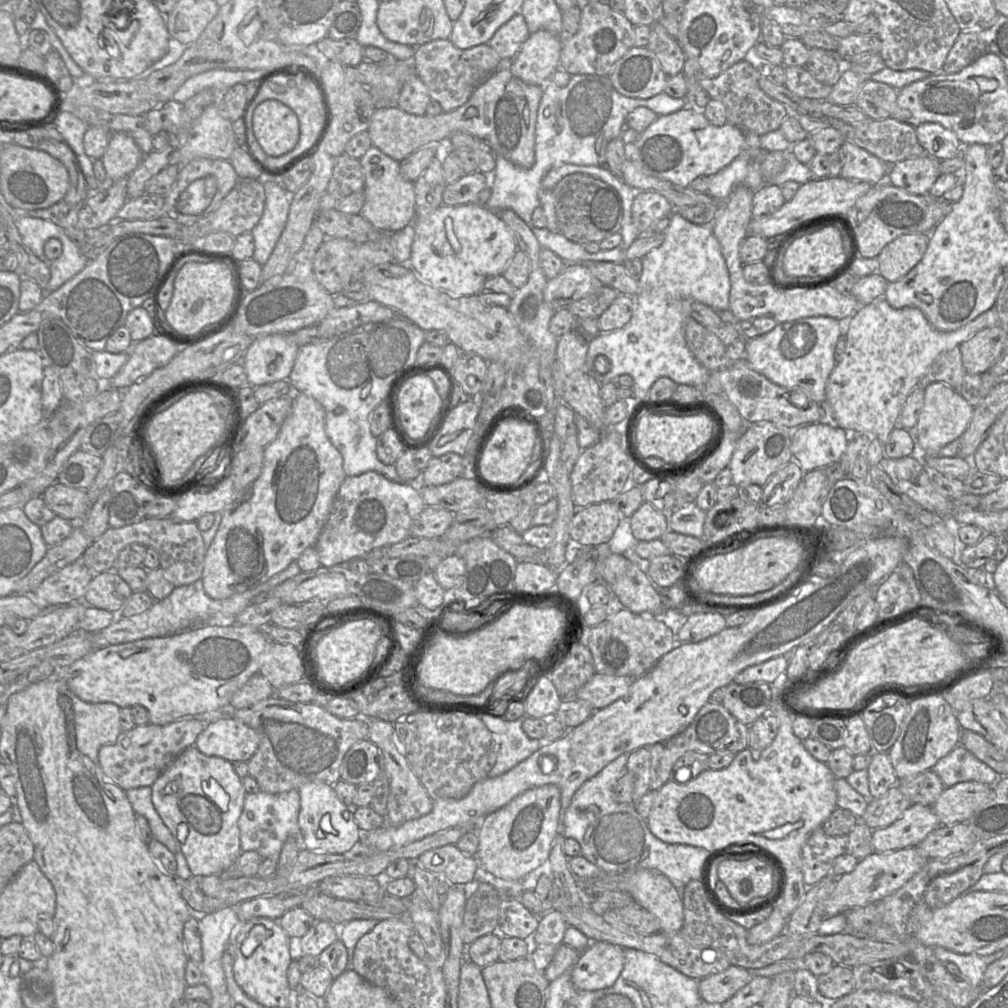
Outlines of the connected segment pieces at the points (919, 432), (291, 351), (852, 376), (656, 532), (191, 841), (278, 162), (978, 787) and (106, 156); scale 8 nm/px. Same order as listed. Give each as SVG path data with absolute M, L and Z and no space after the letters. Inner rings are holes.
M933 382L925 388L924 405L916 426L910 429L917 444L920 457L938 456L939 451L950 442L961 437L966 431L974 412L974 407L966 399L944 382Z
M269 334L253 338L241 362L247 375L246 385L255 388L283 379L289 380L298 350L299 345L291 334Z
M879 297L841 322L846 347L826 384L830 419L824 421L834 421L844 430L873 433L883 443L884 449L890 433L899 426L899 416L908 395L935 359L976 332L999 325L999 316L992 307L957 330L940 331L929 323L919 308L895 309L884 297Z
M643 501L630 517L630 526L637 541L661 539L669 530L668 514Z
M191 746L181 752L159 775L151 786L151 800L165 826L170 830L184 855L190 872L196 878L222 875L231 868L241 854L238 819L246 797L242 779L235 773L232 762L206 756ZM214 779L229 796L226 810L206 796L201 784Z
M277 75L270 78L264 83L259 94L256 96L251 106L249 107L247 113L247 127L250 137L254 136L252 124L254 110L260 103L265 100L279 100L296 113L299 121L299 140L296 146L290 152L278 157L267 155L263 149L257 152L258 158L262 160L266 165L273 169L280 169L293 157L309 148L315 141L323 123L323 107L321 103L321 97L313 82L302 75Z
M960 782L945 787L932 805L940 825L963 823L978 810L992 791L992 786L977 782Z
M127 133L110 134L108 146L101 158L106 174L113 181L127 178L145 155Z

